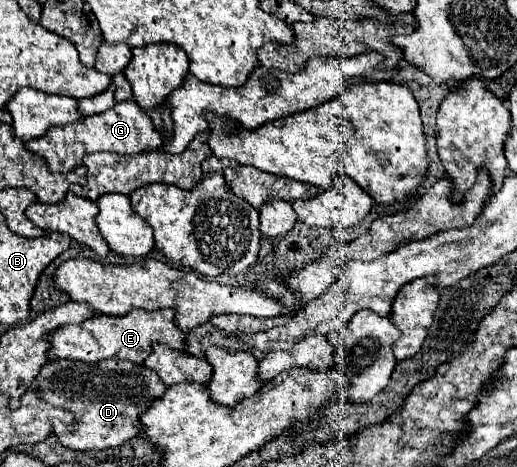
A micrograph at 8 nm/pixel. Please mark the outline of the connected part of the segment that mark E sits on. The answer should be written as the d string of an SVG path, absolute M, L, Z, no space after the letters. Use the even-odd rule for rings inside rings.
M135 309L123 317L107 317L95 315L79 325L63 325L57 331L47 335L51 357L57 359L71 359L81 363L97 365L103 359L119 357L141 365L149 353L153 351L155 343L165 343L175 351L187 351L185 347L185 333L175 325L175 309L157 309L157 311L141 311Z

